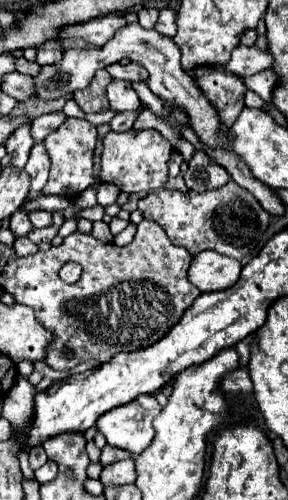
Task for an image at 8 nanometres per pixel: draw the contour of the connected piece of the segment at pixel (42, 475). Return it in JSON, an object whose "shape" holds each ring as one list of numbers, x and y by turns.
{"shape":[[47,460,39,470,35,470,35,478,37,478,39,484,49,482,49,480,53,480,55,476,57,476,57,464,55,464,53,460]]}

